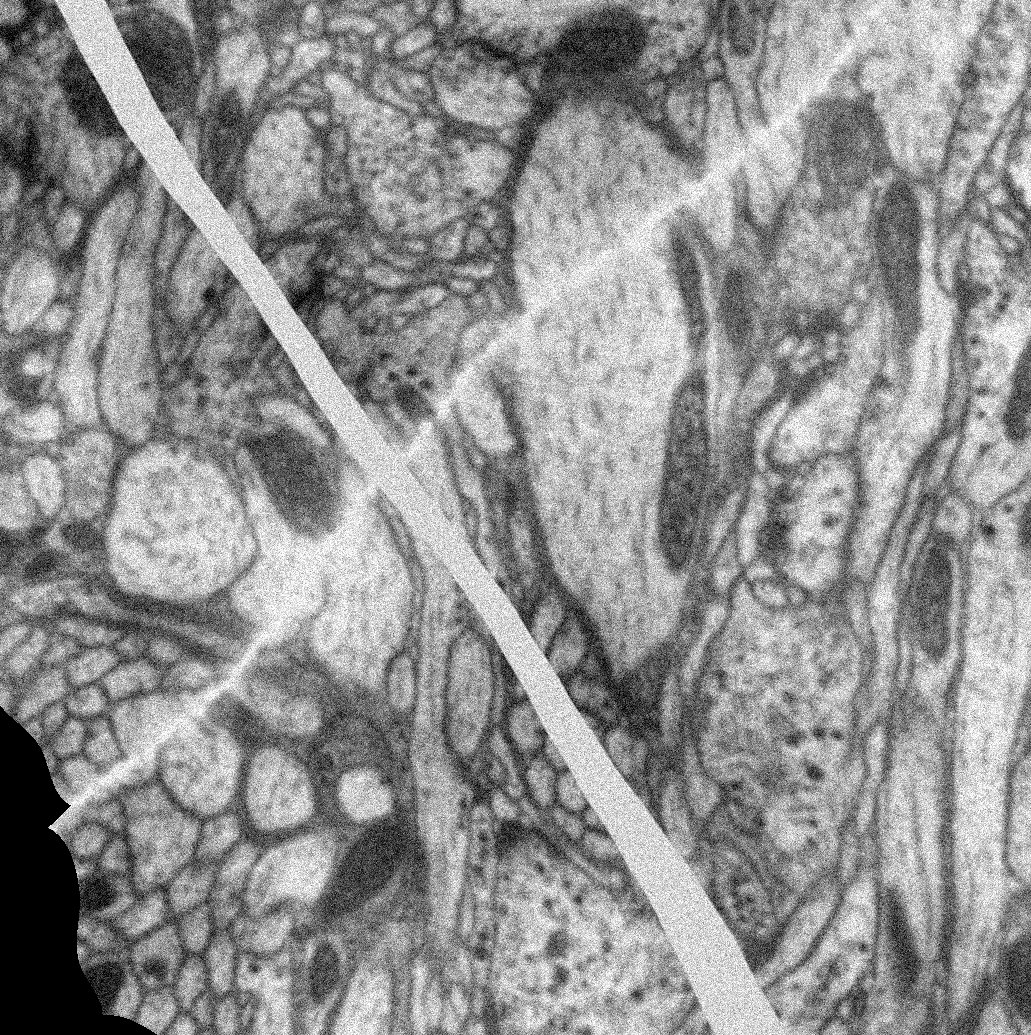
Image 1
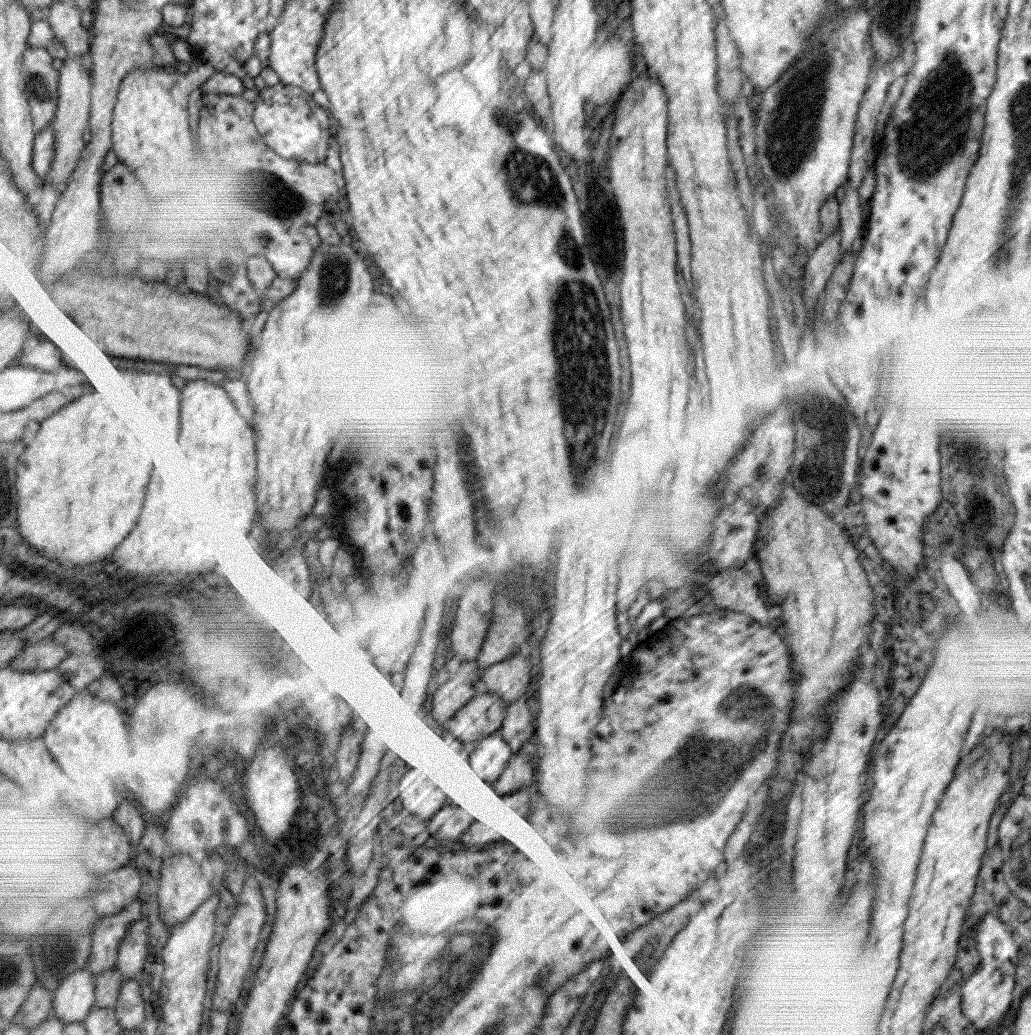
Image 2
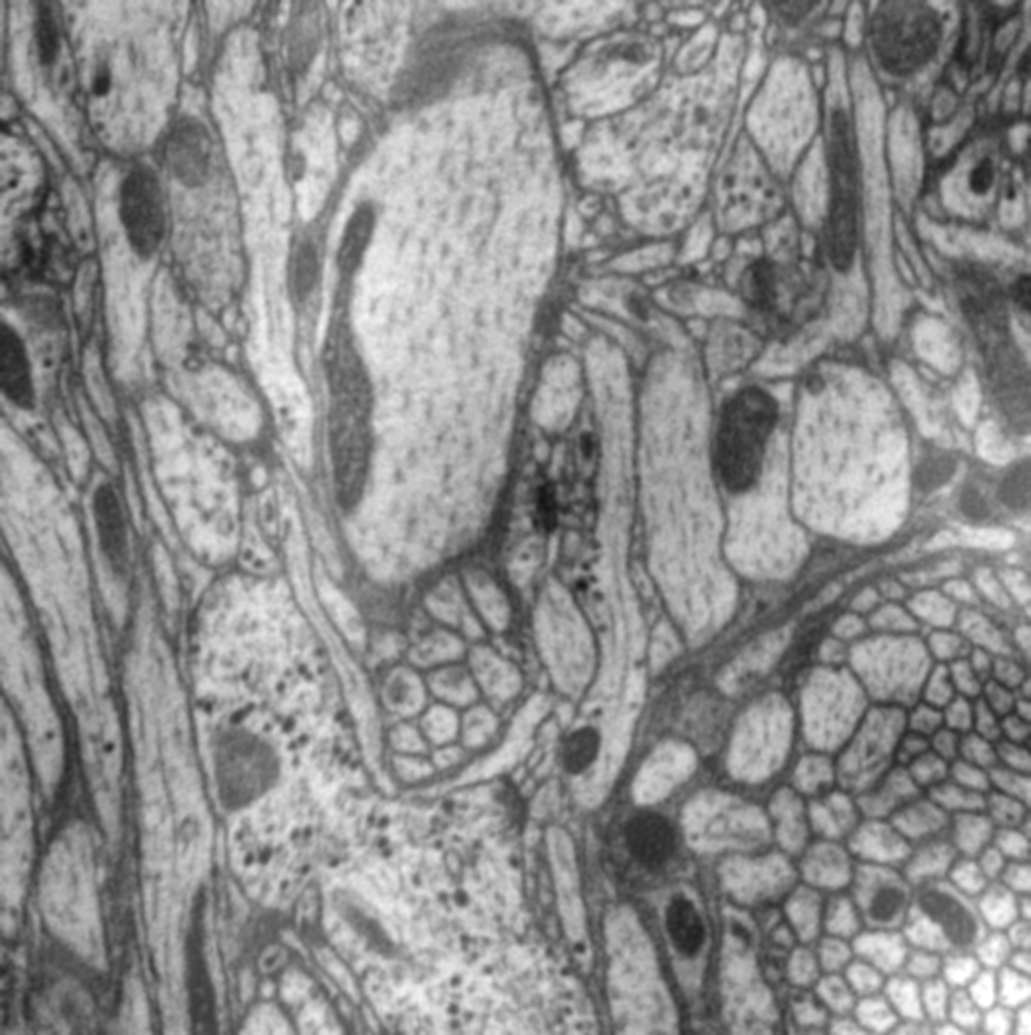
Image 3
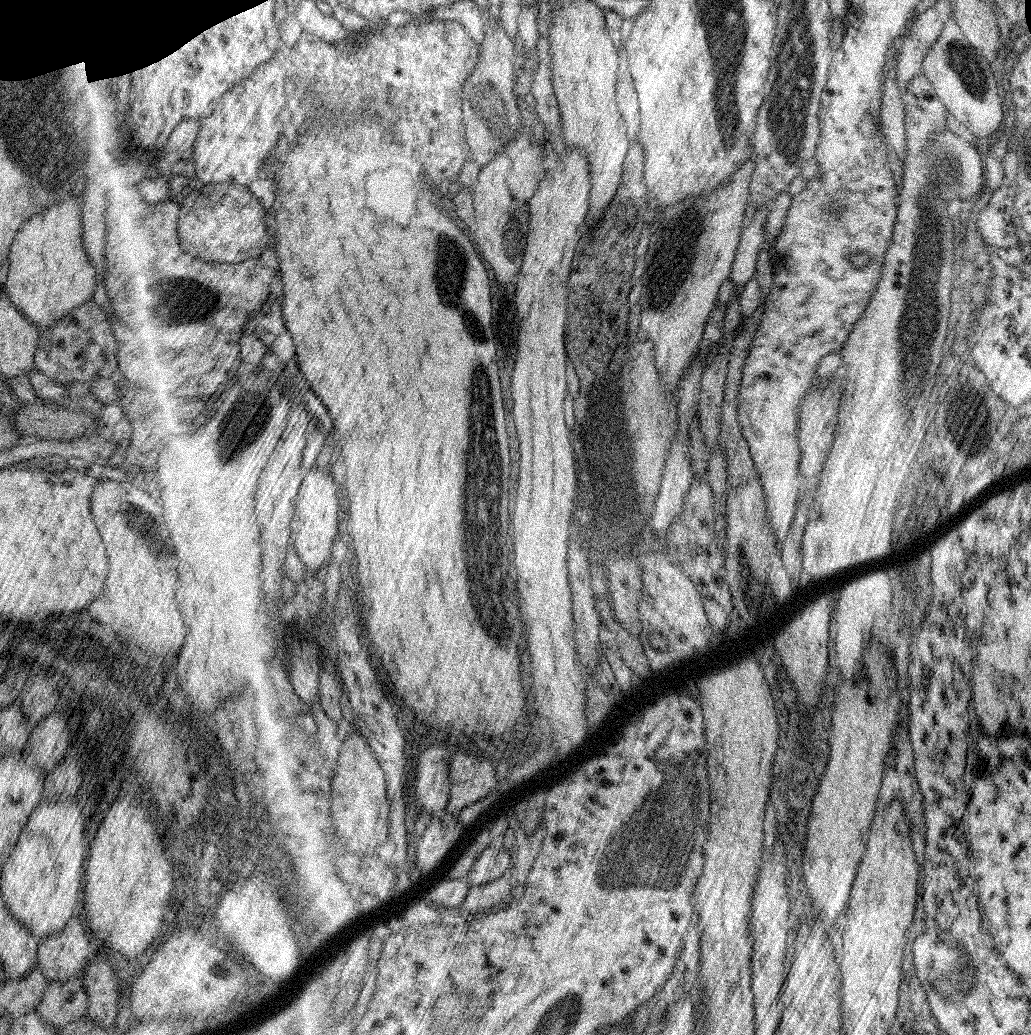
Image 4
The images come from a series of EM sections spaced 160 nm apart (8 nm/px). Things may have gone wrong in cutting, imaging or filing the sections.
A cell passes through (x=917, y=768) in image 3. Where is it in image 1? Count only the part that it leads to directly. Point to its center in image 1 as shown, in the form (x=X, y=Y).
(x=90, y=839)

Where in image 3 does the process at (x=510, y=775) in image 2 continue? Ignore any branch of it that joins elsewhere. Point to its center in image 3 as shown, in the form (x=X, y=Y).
(x=404, y=738)

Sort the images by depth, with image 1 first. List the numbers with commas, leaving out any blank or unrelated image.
1, 3, 4, 2

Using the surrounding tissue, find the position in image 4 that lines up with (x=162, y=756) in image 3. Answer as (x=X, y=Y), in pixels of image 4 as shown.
(x=733, y=823)

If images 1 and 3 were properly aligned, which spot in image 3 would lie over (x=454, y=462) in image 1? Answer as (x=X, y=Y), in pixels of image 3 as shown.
(x=596, y=461)

